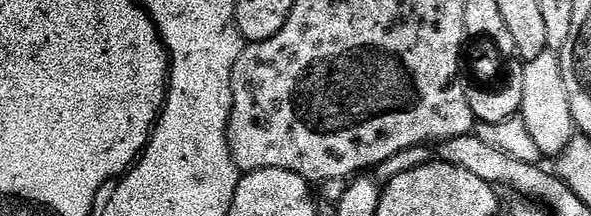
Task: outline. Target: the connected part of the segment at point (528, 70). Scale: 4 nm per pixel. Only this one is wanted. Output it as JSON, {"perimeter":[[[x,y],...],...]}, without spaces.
{"perimeter":[[[547,51],[522,65],[522,104],[519,116],[529,136],[533,138],[544,157],[557,158],[575,136],[575,125],[569,108],[568,93],[561,76],[558,55]]]}

